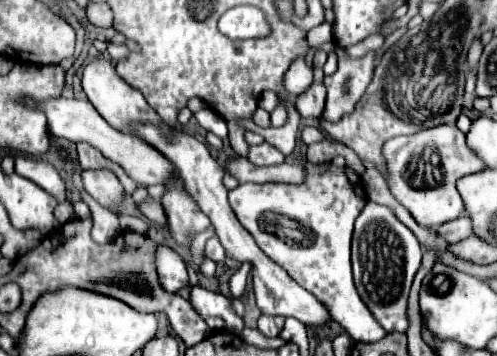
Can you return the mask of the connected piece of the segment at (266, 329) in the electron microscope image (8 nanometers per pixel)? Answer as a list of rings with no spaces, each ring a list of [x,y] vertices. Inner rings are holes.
[[[262,315],[258,319],[258,329],[262,335],[266,337],[278,337],[280,331],[282,331],[282,325],[284,325],[284,319],[282,317],[270,317],[270,315]]]

